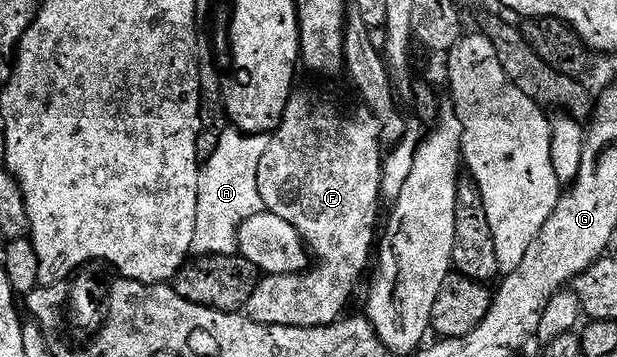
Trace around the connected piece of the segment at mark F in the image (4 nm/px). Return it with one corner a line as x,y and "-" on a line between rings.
298,90
286,104
282,125
270,136
270,145
264,158
260,158
258,167
263,209
276,214
276,218
284,218
284,222
292,222
316,263
309,270
295,276
266,276
259,279
256,290
252,298
248,298
244,309
245,315
251,320
272,326
297,328
322,328
325,324
333,324
347,311
346,303
349,302
358,279
362,275
365,277
371,267
372,249
380,228
378,204
382,200
384,141
378,120
370,109
357,107
341,108
322,96

